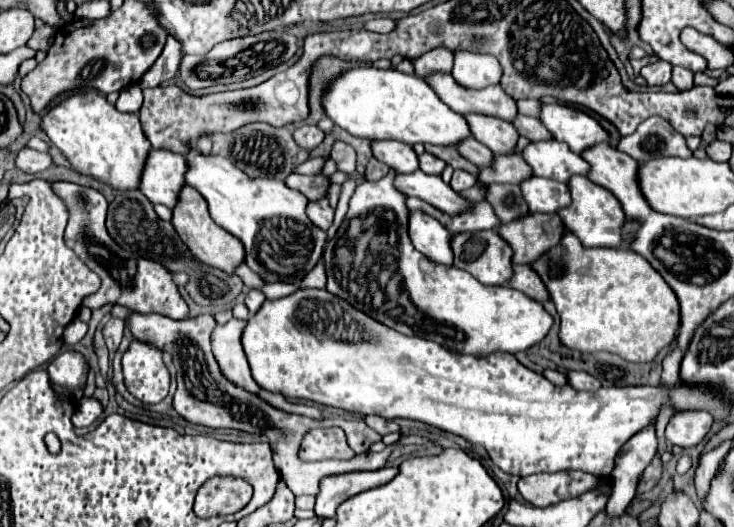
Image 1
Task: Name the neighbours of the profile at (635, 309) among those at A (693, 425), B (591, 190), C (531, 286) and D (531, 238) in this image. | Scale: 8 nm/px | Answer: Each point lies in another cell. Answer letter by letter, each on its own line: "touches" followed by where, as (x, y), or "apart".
A: apart
B: touches (592, 247)
C: touches (541, 280)
D: touches (549, 249)

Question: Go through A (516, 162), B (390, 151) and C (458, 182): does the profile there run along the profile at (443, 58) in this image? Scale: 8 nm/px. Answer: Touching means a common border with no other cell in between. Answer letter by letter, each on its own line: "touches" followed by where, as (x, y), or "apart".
A: apart
B: apart
C: apart

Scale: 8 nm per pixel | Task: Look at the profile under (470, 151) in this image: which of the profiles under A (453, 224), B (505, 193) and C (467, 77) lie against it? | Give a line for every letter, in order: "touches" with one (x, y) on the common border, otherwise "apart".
A: apart
B: apart
C: apart

